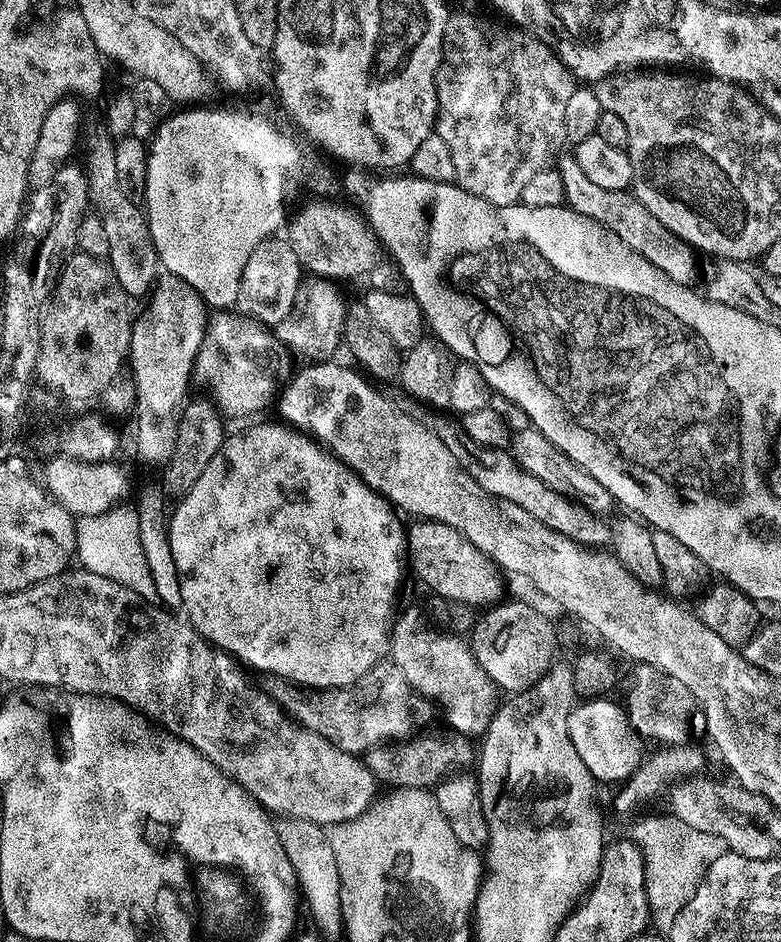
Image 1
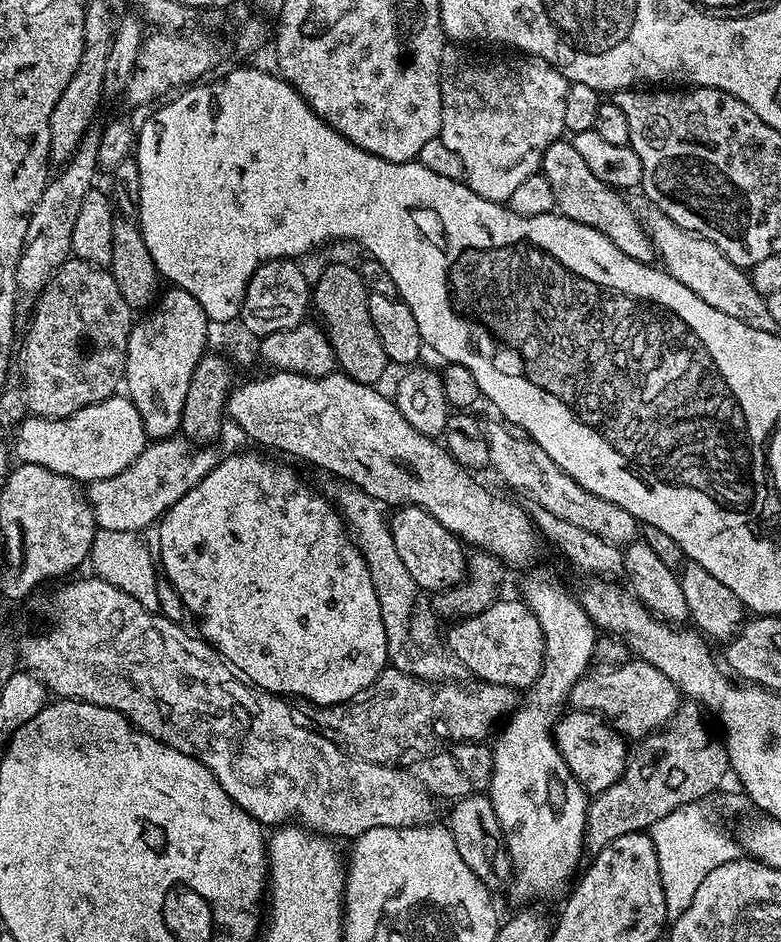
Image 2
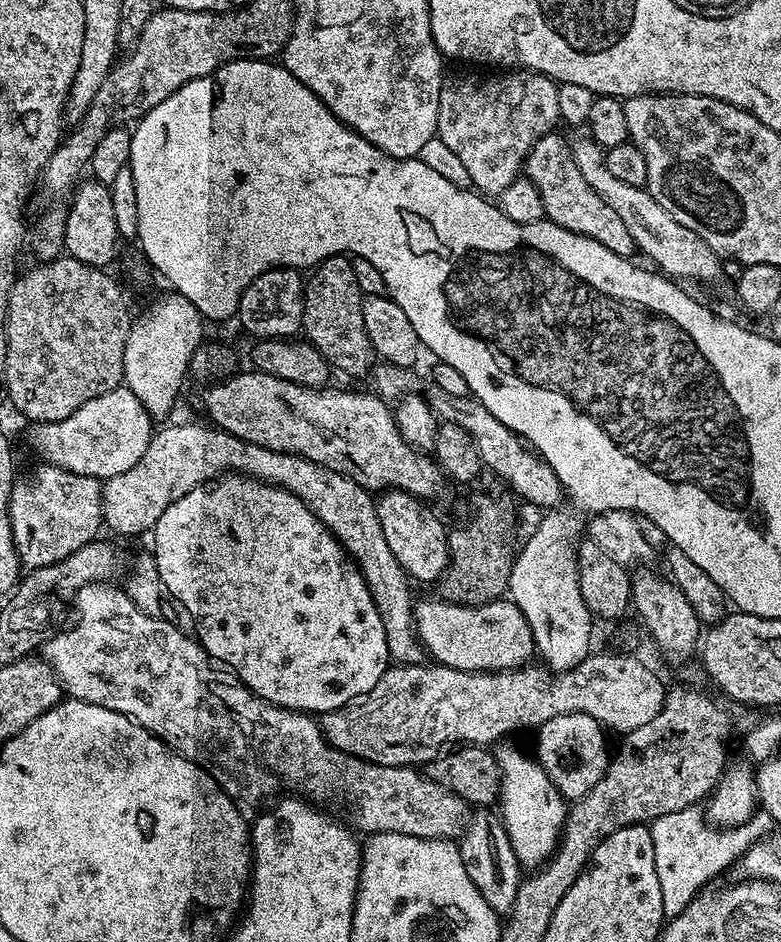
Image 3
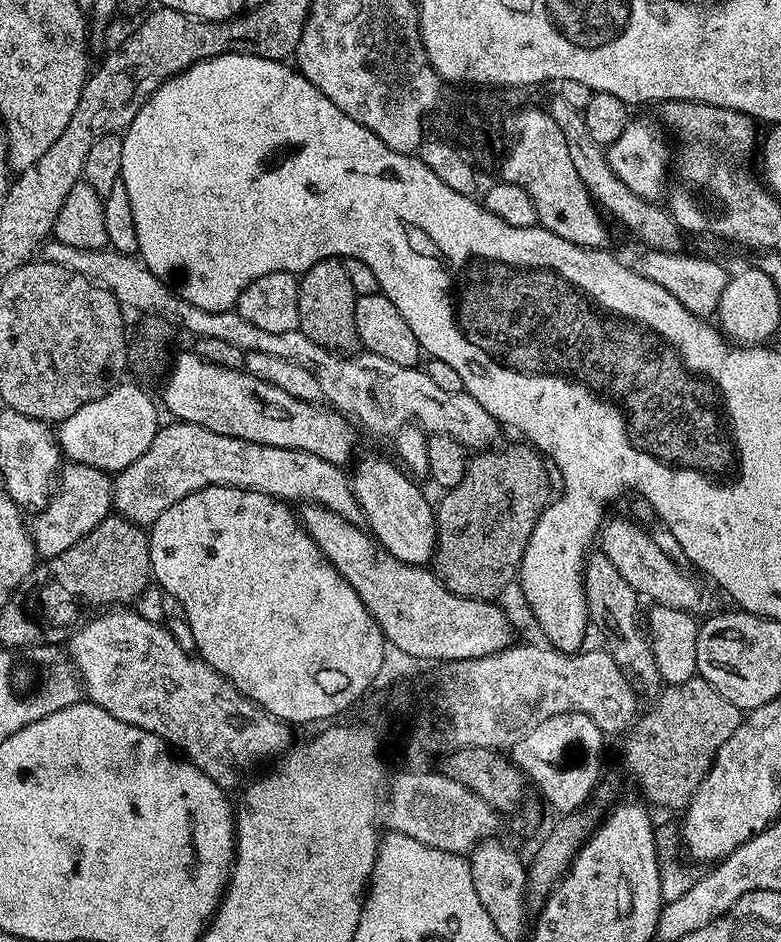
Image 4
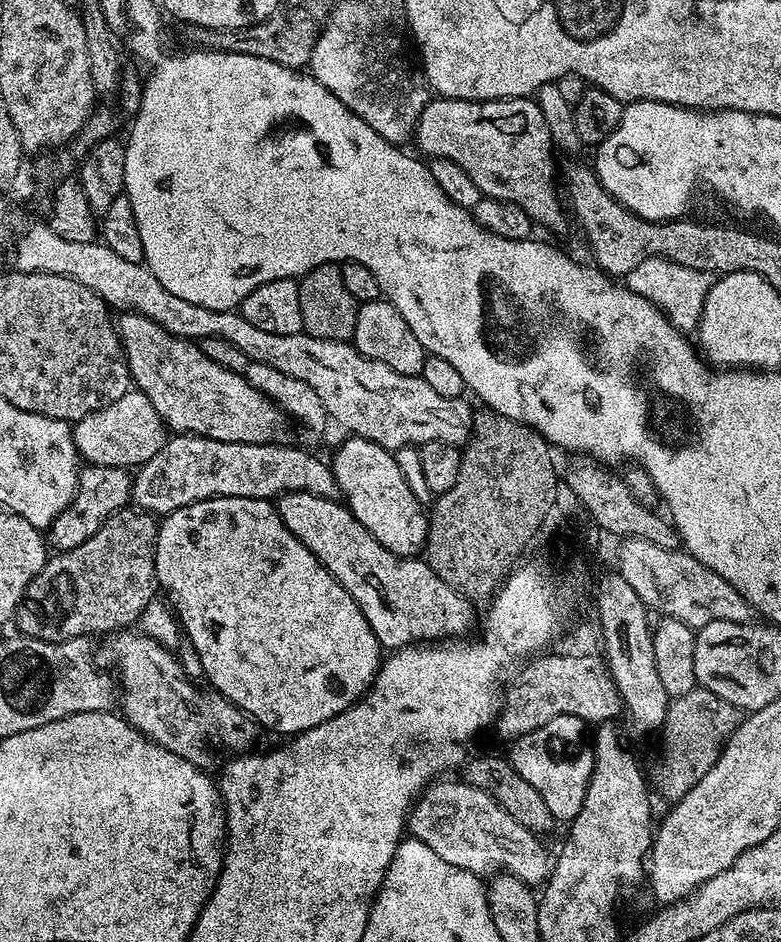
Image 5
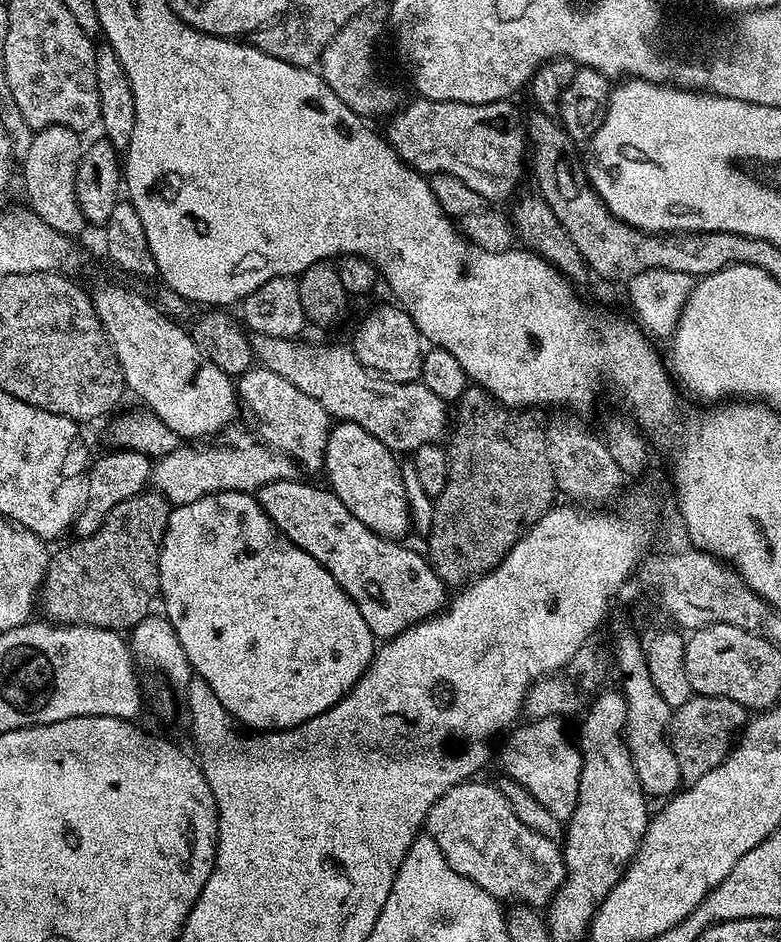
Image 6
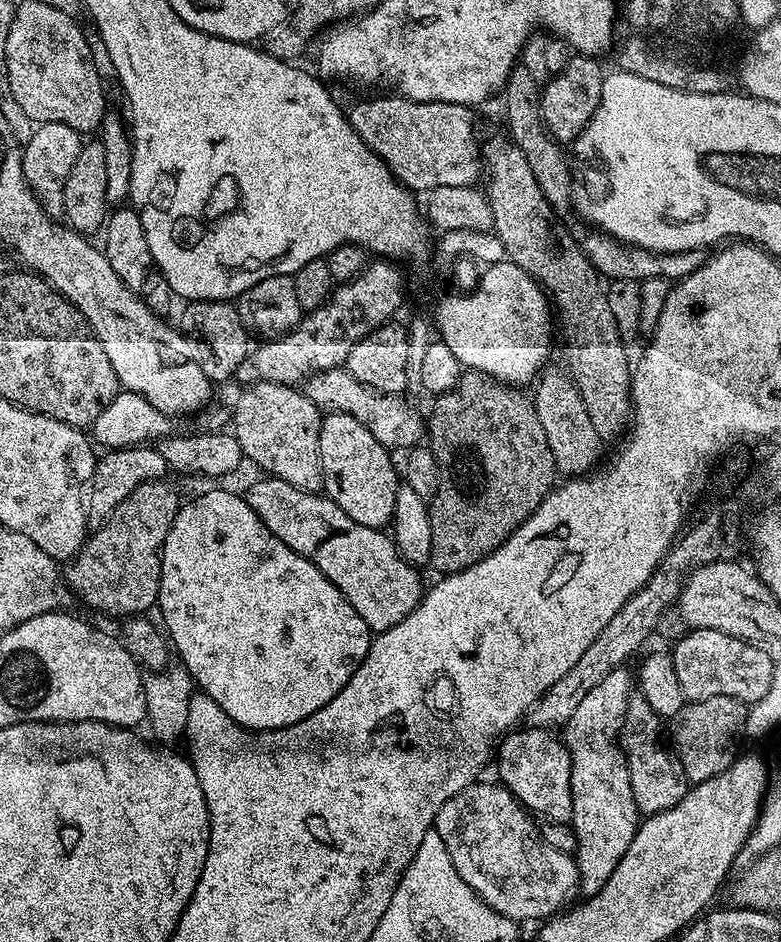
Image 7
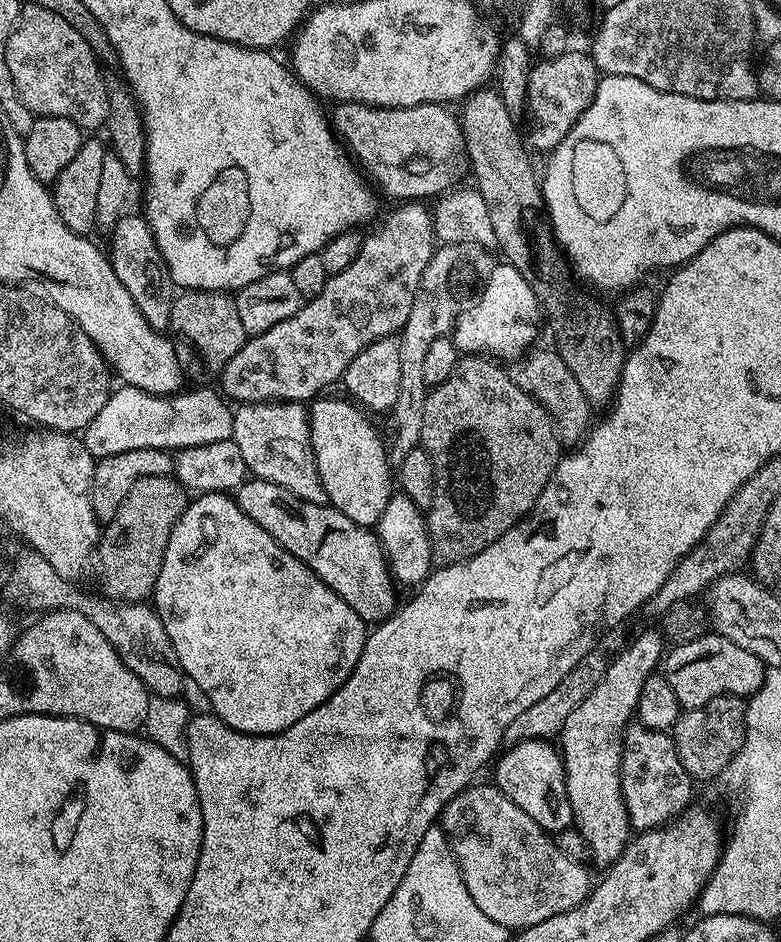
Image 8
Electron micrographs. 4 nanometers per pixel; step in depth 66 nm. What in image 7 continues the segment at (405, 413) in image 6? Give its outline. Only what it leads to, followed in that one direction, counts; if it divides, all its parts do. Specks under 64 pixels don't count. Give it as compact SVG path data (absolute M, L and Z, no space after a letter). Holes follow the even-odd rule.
M347 367L330 368L325 372L314 372L302 385L302 390L321 410L350 414L350 418L358 418L378 442L382 442L389 450L407 450L419 445L426 436L426 420L419 416L403 399L403 395L394 392L379 392L354 378Z

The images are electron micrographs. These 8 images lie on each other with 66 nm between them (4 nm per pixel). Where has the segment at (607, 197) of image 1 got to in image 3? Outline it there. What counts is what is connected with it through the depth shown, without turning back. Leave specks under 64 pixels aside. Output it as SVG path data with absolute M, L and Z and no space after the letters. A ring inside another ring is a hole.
M553 130L543 136L532 147L526 161L527 179L532 180L534 186L538 186L538 194L542 194L545 217L574 234L602 242L602 246L606 246L606 250L614 250L614 254L635 257L638 249L630 230L626 230L622 218L618 218L617 212L592 189L590 182L582 178L582 170L578 170L574 162L571 143L558 133Z

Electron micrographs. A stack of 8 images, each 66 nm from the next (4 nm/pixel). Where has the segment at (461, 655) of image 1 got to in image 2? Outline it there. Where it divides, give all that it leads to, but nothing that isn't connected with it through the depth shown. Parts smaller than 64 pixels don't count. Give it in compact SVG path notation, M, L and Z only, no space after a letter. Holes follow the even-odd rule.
M336 482L330 500L343 516L356 547L368 563L374 590L378 594L378 606L382 610L382 626L386 630L387 663L399 672L416 676L420 680L448 682L459 677L456 676L462 672L459 662L449 652L445 637L436 633L438 617L432 610L429 597L418 586L418 582L410 578L410 570L406 570L402 558L398 558L390 520L380 501L351 482Z

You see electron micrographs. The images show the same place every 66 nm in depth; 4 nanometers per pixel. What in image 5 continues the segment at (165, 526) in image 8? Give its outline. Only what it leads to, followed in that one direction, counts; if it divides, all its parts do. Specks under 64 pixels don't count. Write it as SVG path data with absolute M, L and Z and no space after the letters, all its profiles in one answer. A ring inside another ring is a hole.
M125 506L116 513L115 516L109 516L105 520L102 527L97 530L90 538L86 538L86 542L82 542L82 546L74 546L65 552L56 552L49 555L48 561L42 566L42 570L38 570L38 574L34 574L34 578L30 582L30 586L26 586L26 594L22 598L22 602L16 608L14 617L15 631L21 636L33 636L39 640L46 642L58 642L59 640L69 640L75 636L91 637L91 632L100 632L99 634L111 634L117 630L127 629L129 626L135 625L139 616L146 608L147 604L154 599L158 592L156 582L156 529L158 520L153 513L137 510L132 506Z

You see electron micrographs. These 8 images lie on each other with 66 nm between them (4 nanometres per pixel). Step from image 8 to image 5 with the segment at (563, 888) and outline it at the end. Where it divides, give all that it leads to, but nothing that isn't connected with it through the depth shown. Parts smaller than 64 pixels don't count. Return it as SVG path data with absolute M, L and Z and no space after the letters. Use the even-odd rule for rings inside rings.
M452 778L437 779L416 797L406 821L411 839L426 842L426 846L450 862L450 866L470 870L475 876L488 878L498 872L509 872L523 884L543 885L552 875L554 863L550 852L548 856L540 841L543 839L537 833L526 830L514 814L506 814L506 810L502 810L490 794L459 779L448 779Z

